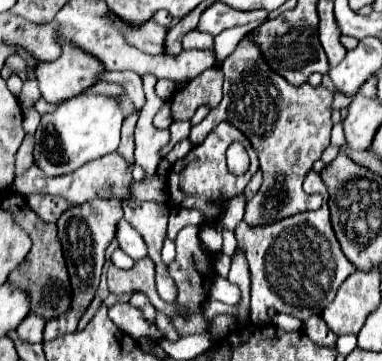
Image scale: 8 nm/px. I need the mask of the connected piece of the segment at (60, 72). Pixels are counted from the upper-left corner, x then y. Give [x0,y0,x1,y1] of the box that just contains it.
[35,42,103,102]

